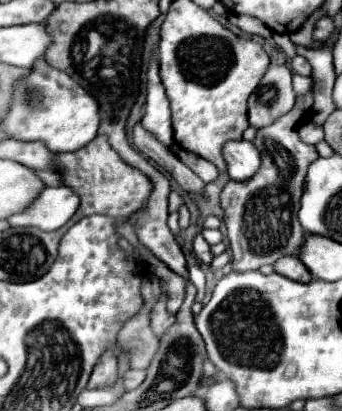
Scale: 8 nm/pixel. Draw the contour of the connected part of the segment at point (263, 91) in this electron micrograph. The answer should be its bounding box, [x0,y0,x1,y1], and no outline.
[249,65,295,129]

